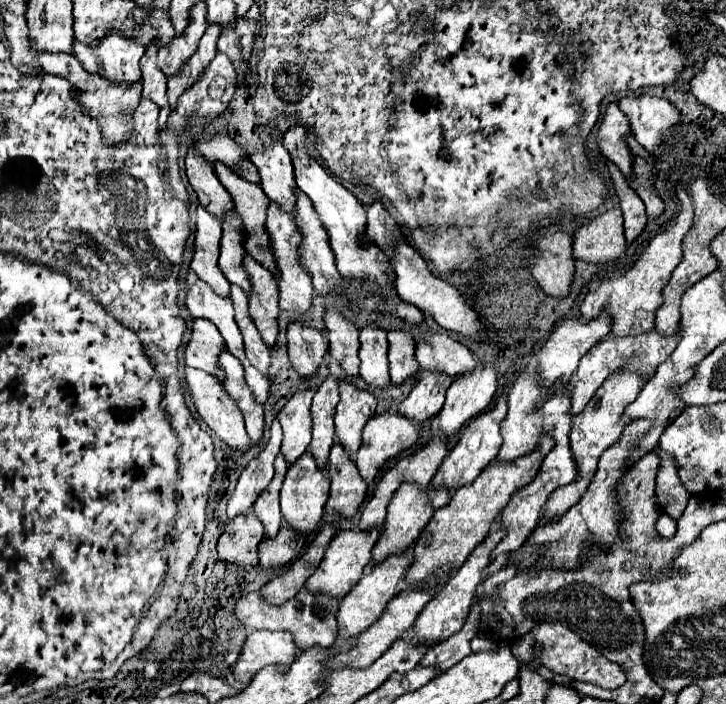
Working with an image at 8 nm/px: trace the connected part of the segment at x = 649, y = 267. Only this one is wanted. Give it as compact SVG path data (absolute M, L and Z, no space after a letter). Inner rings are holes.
M681 188L677 192L677 198L681 200L681 212L675 220L673 226L665 230L665 234L655 236L649 246L643 250L635 266L617 278L611 278L599 286L599 290L589 292L587 298L583 300L581 306L581 316L583 320L593 320L601 314L601 310L607 310L607 314L613 318L611 320L611 334L613 336L637 336L653 330L653 320L655 320L655 310L663 304L663 288L667 286L671 272L677 268L681 260L681 240L689 232L693 224L693 208L691 208L691 198L689 194Z

